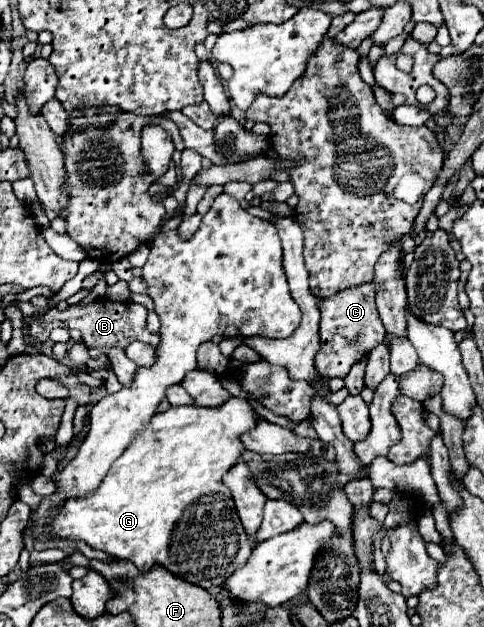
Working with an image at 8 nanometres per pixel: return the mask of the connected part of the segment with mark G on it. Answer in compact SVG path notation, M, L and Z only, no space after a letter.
M236 397L226 401L222 409L190 405L170 407L166 413L154 415L146 429L130 441L124 457L112 465L96 493L72 497L58 509L50 525L50 535L68 541L84 541L92 549L100 549L114 559L132 561L140 571L164 565L172 575L202 589L220 587L252 553L252 541L240 523L230 489L222 483L222 475L246 451L238 435L252 429L254 423L256 413L250 403Z

